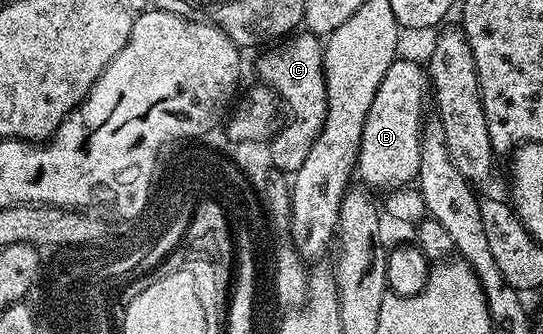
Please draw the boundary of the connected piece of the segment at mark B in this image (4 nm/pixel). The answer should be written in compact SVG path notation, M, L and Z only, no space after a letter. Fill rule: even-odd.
M398 59L391 63L391 67L387 67L387 75L383 75L383 83L379 83L379 91L375 91L371 111L367 111L367 119L363 123L355 170L362 186L373 191L392 191L404 189L416 182L423 128L421 96L428 94L430 89L428 72L422 66L420 69L415 62Z

